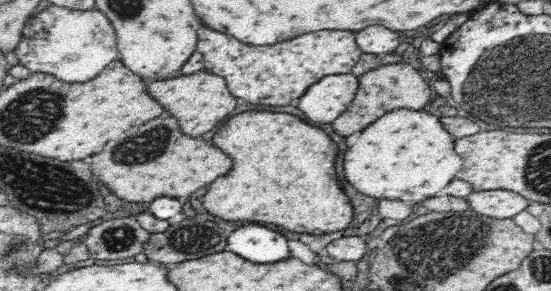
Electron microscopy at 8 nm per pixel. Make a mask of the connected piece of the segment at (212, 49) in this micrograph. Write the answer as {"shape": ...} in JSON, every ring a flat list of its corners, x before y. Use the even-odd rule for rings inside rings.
{"shape":[[206,26,198,30,198,36,197,51,204,56,205,71,222,77,232,96,264,106,296,103,308,88,316,84,316,80,328,74,350,73,363,53,356,46,354,34,344,30,310,32,272,46,246,46,236,38,214,32]]}

